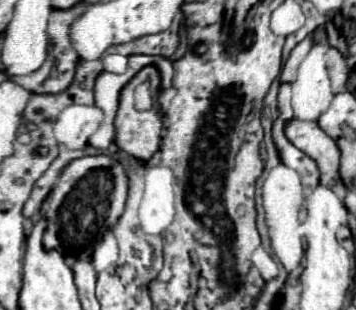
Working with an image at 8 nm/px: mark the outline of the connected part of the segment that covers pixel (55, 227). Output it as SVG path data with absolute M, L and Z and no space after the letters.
M106 155L74 159L62 169L44 203L44 217L48 221L44 231L44 249L62 251L66 257L80 257L86 247L92 249L104 231L114 227L122 215L126 189L124 167L118 161Z

